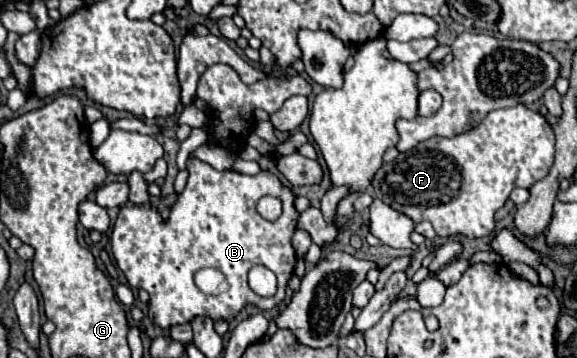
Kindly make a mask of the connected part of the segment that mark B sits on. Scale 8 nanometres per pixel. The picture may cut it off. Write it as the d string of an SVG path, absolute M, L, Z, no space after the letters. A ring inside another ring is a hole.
M190 157L188 183L186 183L186 189L178 195L176 203L170 207L170 217L164 221L158 209L154 207L132 205L132 207L120 209L114 231L112 231L112 253L118 267L126 275L128 285L132 289L148 291L150 295L148 317L152 319L154 325L168 329L174 325L190 323L198 315L210 317L212 321L220 321L220 319L232 321L242 311L244 305L252 303L258 309L268 311L268 309L278 307L284 301L286 285L296 265L296 253L290 243L296 231L296 223L298 223L298 211L294 207L294 193L288 187L284 187L276 175L268 171L262 171L258 175L242 175L232 169L216 171L208 163L196 157ZM264 195L272 195L282 201L284 211L274 223L264 221L256 211L256 203ZM252 265L264 265L278 277L276 295L260 297L248 287L248 271Z

